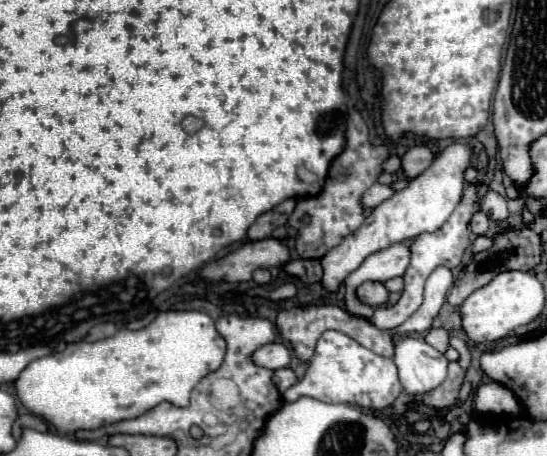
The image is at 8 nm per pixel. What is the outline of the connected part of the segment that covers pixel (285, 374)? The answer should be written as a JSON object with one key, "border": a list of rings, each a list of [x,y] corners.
{"border":[[[285,367],[285,369],[277,369],[277,371],[275,371],[273,381],[275,381],[277,389],[283,393],[283,391],[287,391],[291,385],[295,385],[295,383],[297,383],[297,375],[293,373],[293,369]]]}

